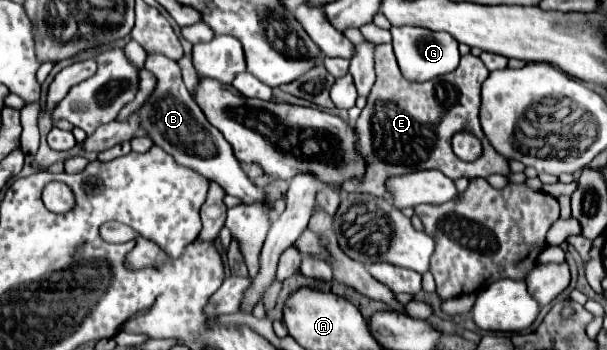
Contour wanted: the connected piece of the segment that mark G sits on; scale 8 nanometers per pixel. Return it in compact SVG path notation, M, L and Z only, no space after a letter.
M405 25L405 27L391 27L391 35L393 35L393 49L395 49L399 69L407 81L423 83L433 77L451 73L459 65L457 41L449 33Z

